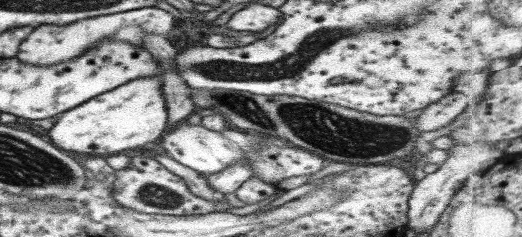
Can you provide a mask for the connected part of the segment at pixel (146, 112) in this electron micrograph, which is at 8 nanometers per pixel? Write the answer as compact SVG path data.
M143 77L102 92L57 115L57 121L46 131L45 139L67 152L100 157L157 142L167 122L160 83L157 77Z

